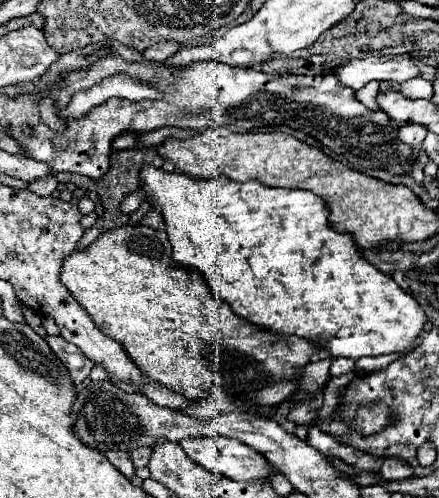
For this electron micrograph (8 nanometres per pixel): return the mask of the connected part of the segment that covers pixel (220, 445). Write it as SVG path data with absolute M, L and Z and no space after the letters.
M201 436L201 438L183 438L179 444L193 462L197 462L199 466L203 466L203 468L207 468L215 474L221 474L221 476L227 476L227 478L233 478L233 480L241 480L241 482L267 480L267 476L271 472L271 464L263 456L259 456L259 452L247 448L245 444L241 444L235 438L227 438L227 436L207 438L207 436Z

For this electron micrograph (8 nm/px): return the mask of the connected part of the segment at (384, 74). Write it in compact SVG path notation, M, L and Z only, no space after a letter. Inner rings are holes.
M401 54L401 56L369 56L363 60L349 60L345 64L339 64L333 70L333 74L337 76L339 84L359 90L371 80L403 82L419 76L419 70L411 62L409 54Z

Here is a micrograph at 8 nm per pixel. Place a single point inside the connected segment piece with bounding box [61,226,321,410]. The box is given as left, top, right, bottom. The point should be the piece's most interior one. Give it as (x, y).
(181, 334)

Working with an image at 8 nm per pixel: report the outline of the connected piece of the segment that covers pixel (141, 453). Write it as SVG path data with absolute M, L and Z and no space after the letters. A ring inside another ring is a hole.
M135 448L135 450L129 450L129 456L131 456L135 468L145 466L147 460L149 460L149 454L151 454L151 448Z

